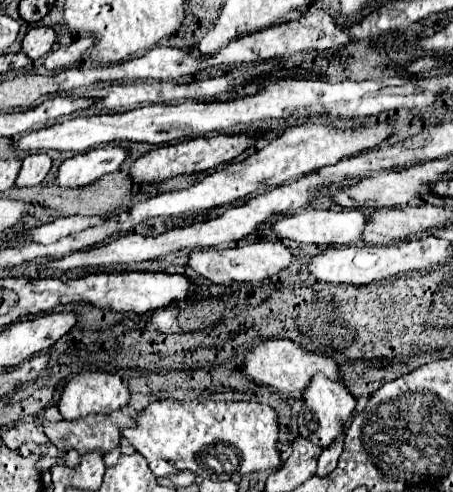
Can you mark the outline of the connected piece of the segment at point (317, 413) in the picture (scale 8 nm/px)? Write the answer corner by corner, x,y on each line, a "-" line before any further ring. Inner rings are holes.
321,373
311,377
309,389
305,389
301,399
303,399
303,407
299,411
299,435
311,439
315,445
321,445
321,447
327,447
335,441
335,437
343,431
347,419
355,411
355,403
357,403
343,381
327,379

